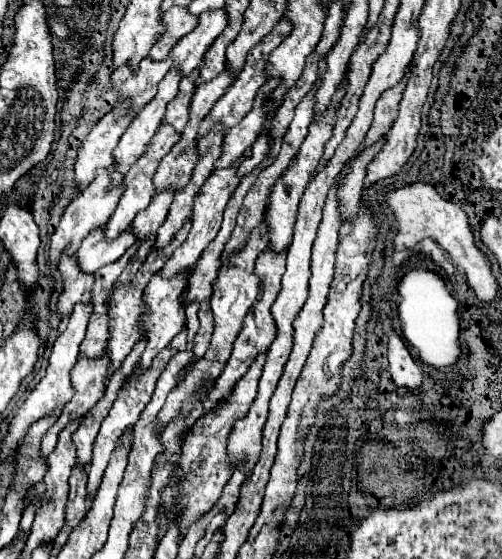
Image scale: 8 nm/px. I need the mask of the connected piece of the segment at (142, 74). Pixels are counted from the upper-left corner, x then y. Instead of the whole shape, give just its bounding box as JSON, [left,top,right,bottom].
[111,57,171,113]

